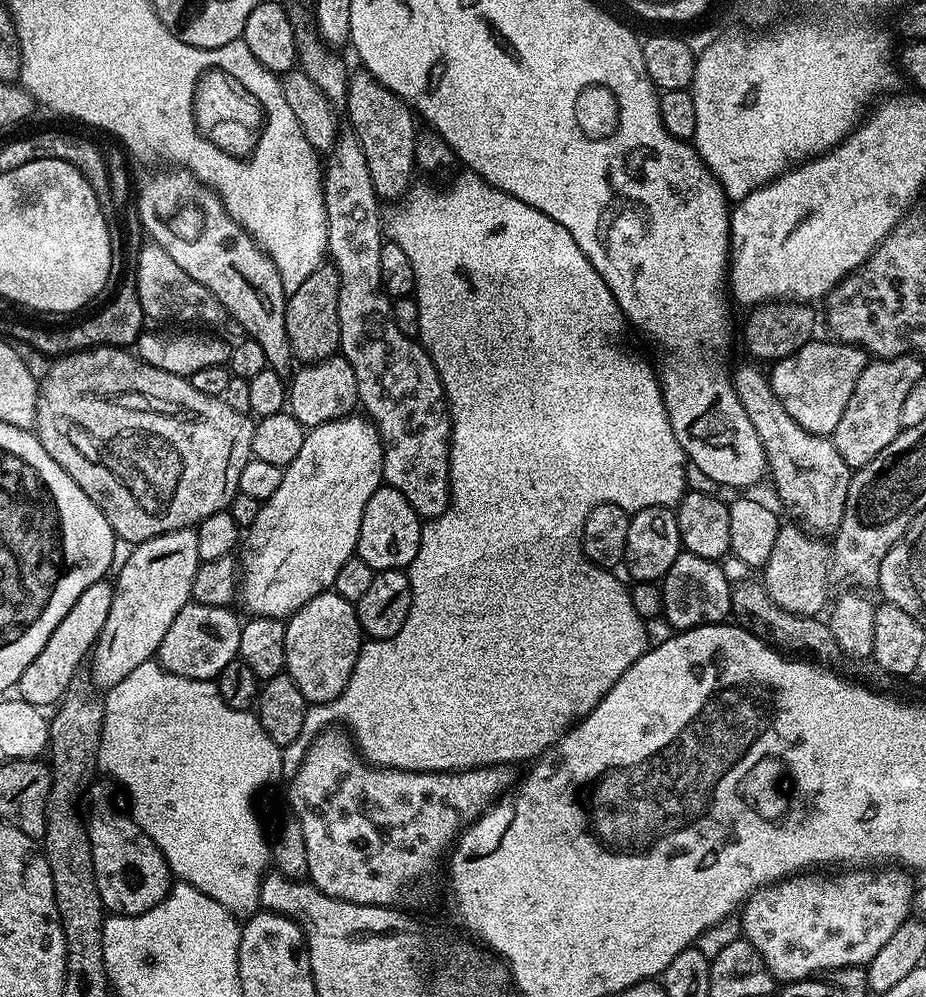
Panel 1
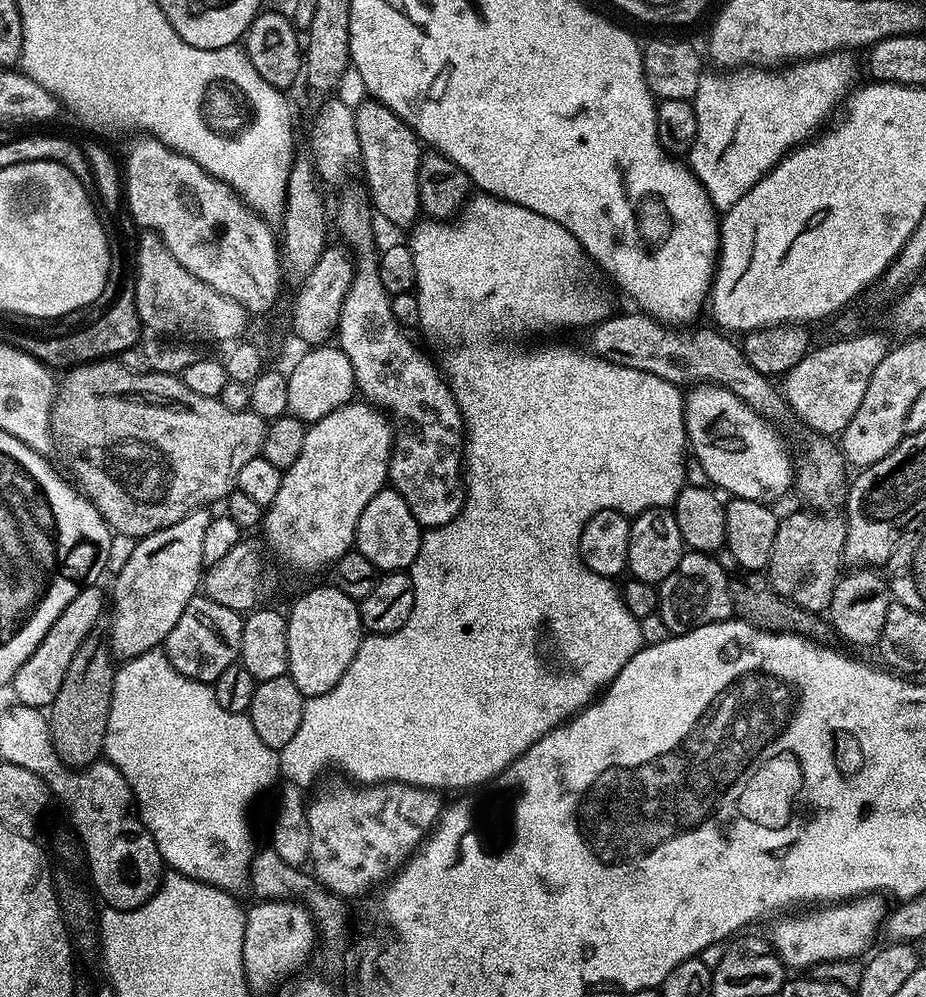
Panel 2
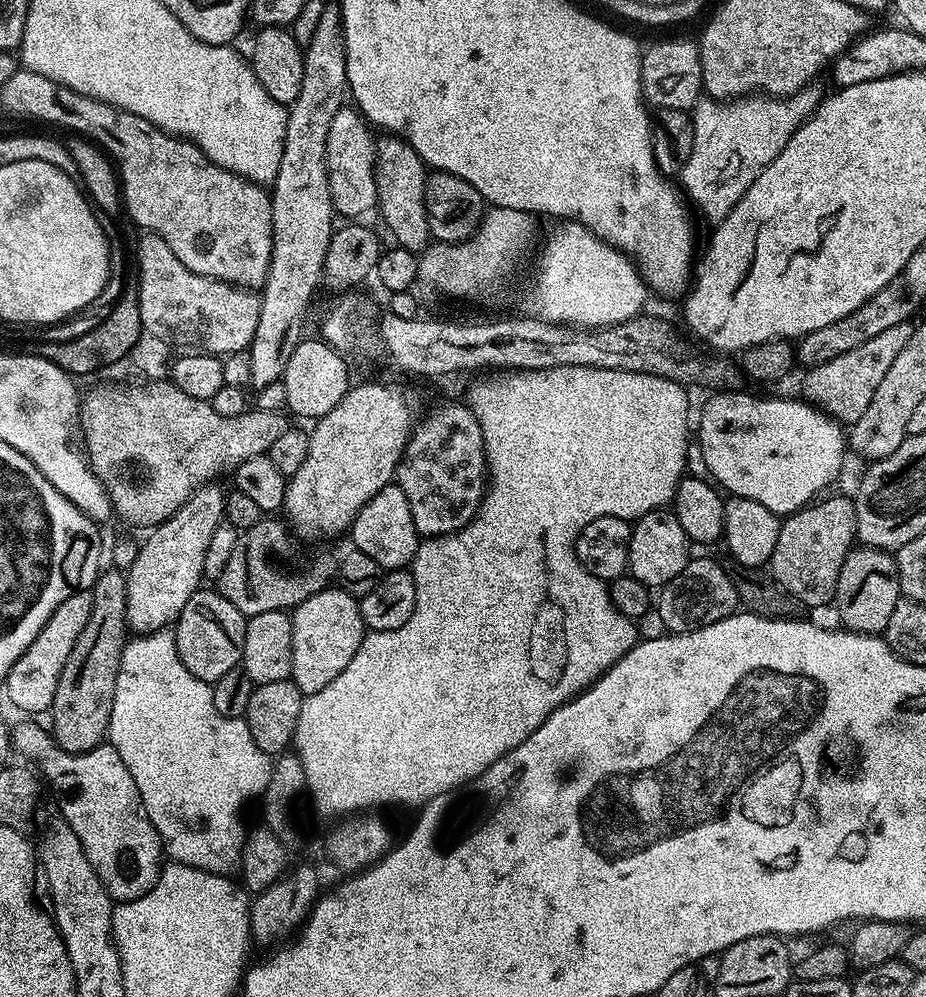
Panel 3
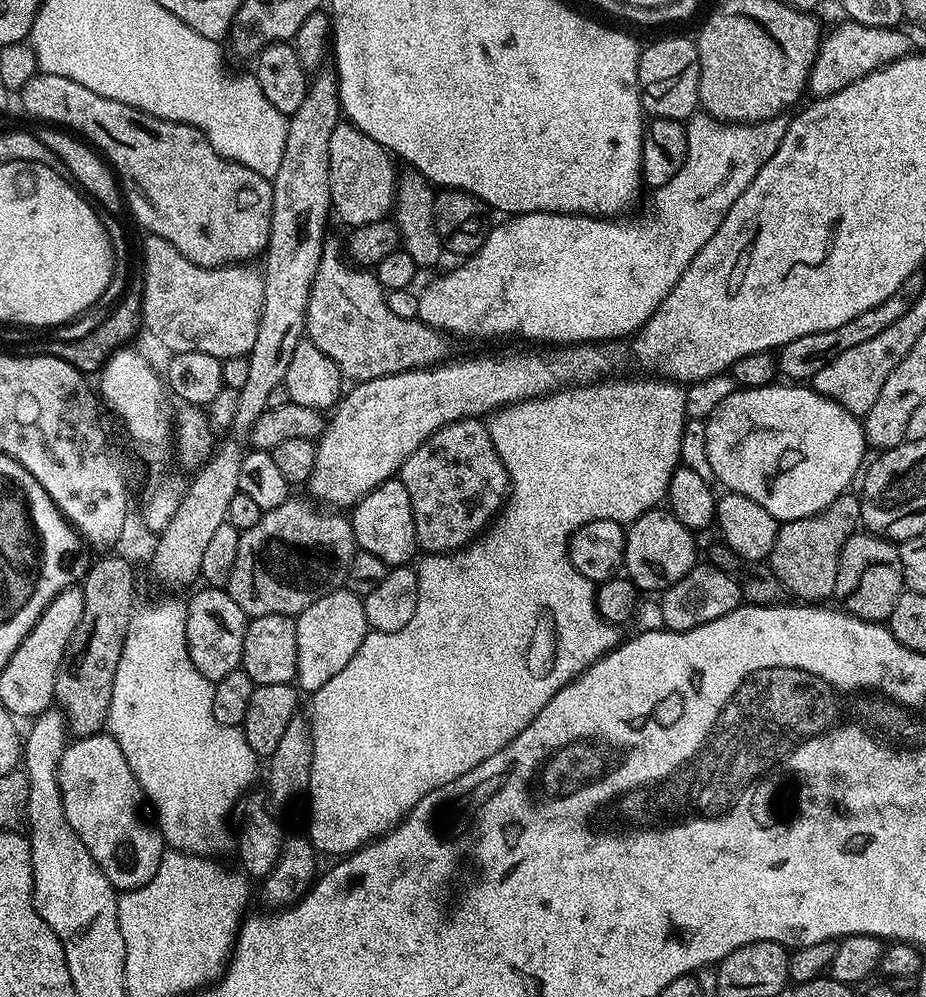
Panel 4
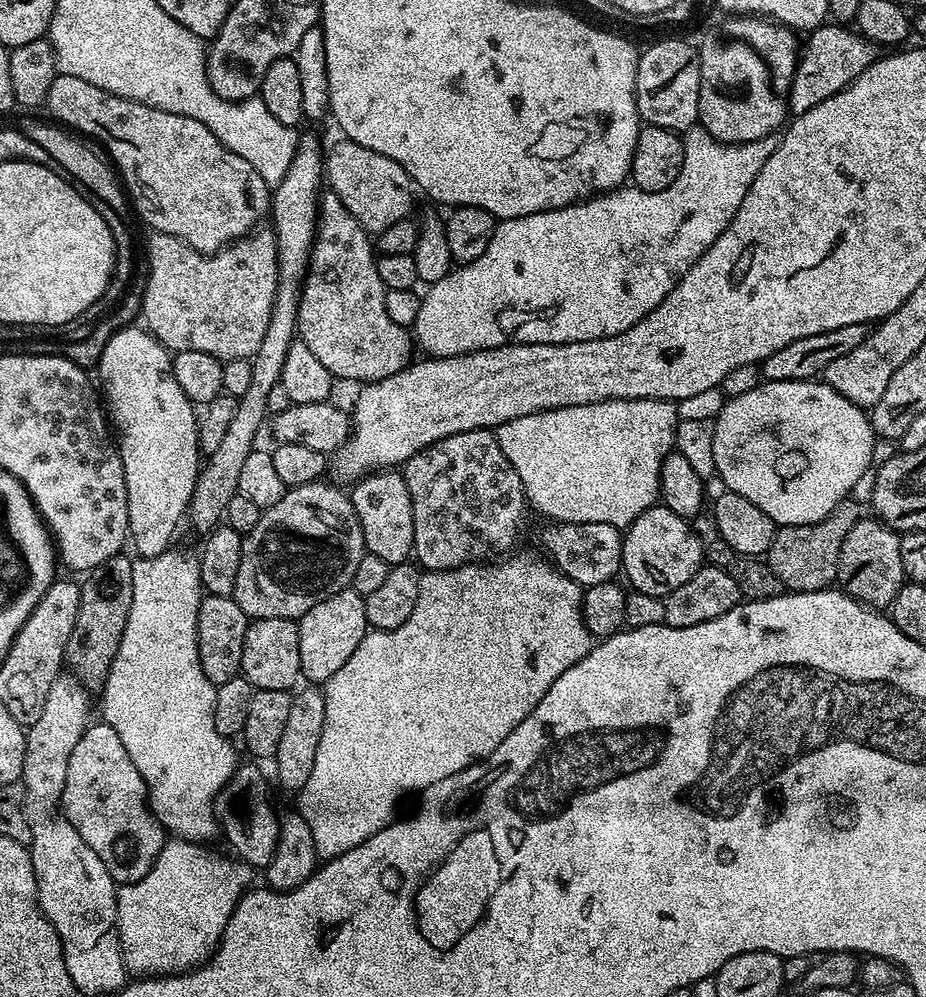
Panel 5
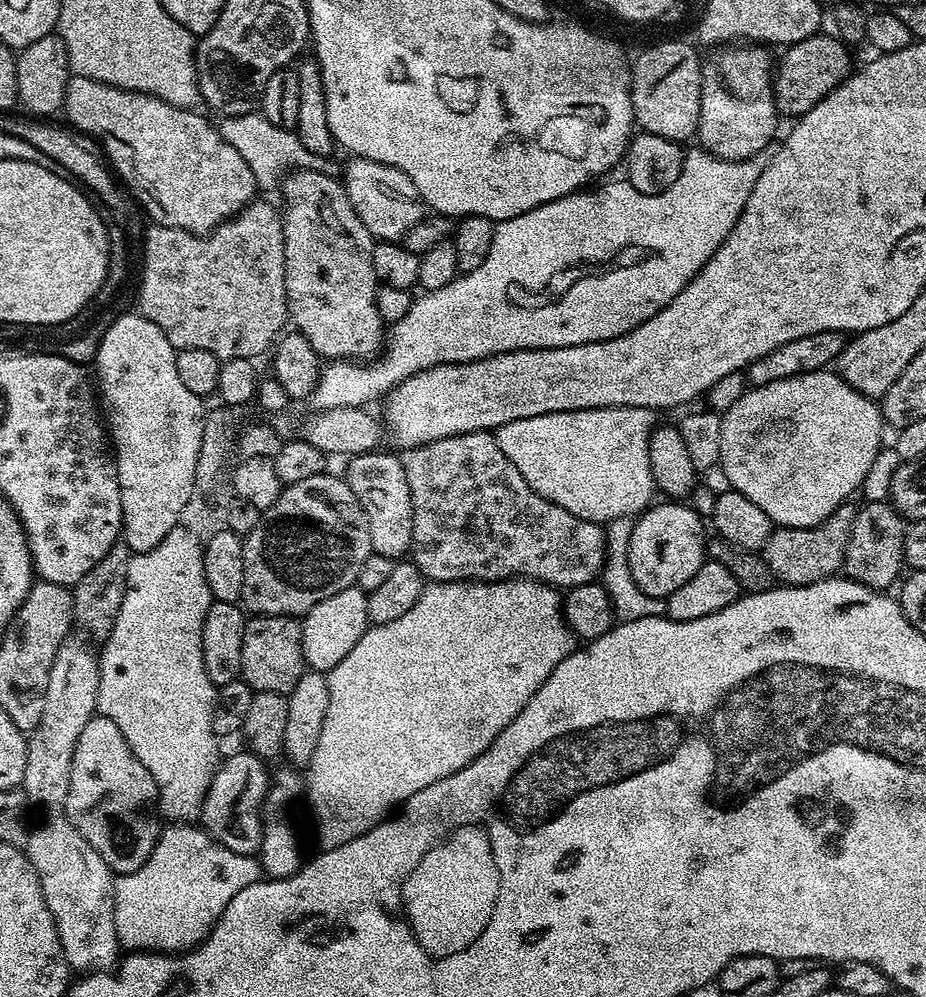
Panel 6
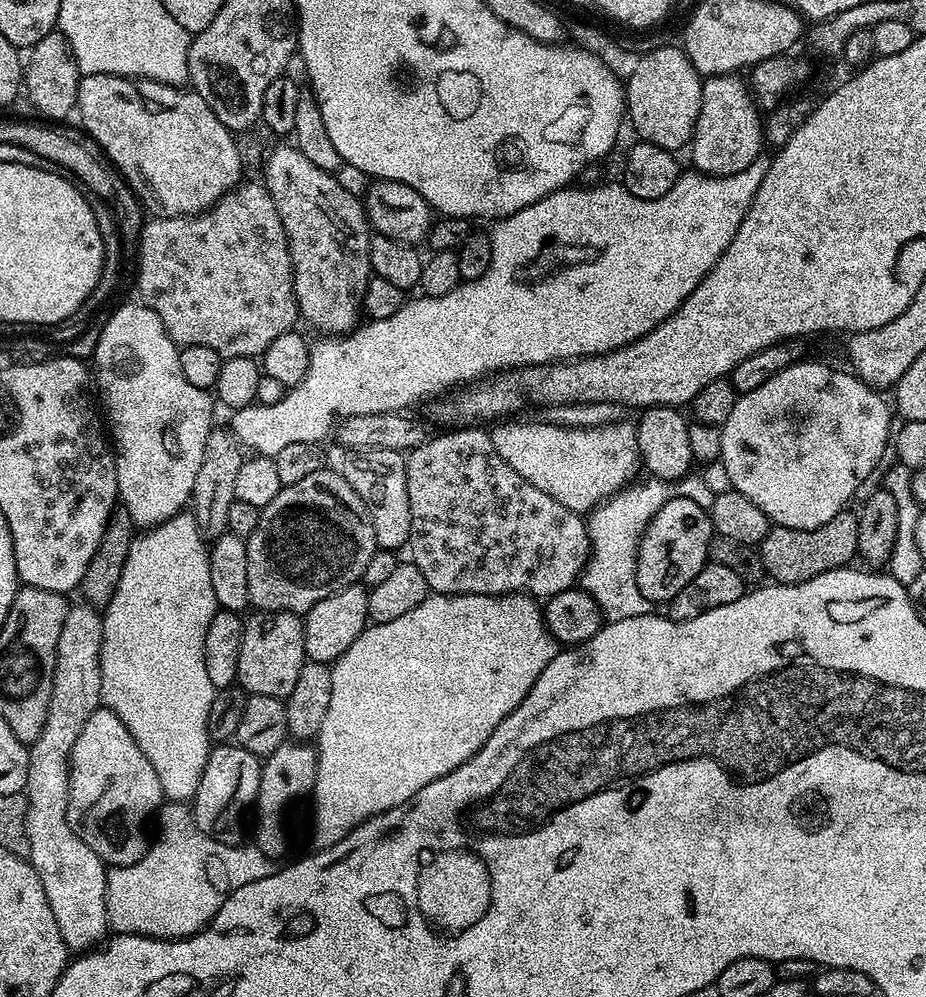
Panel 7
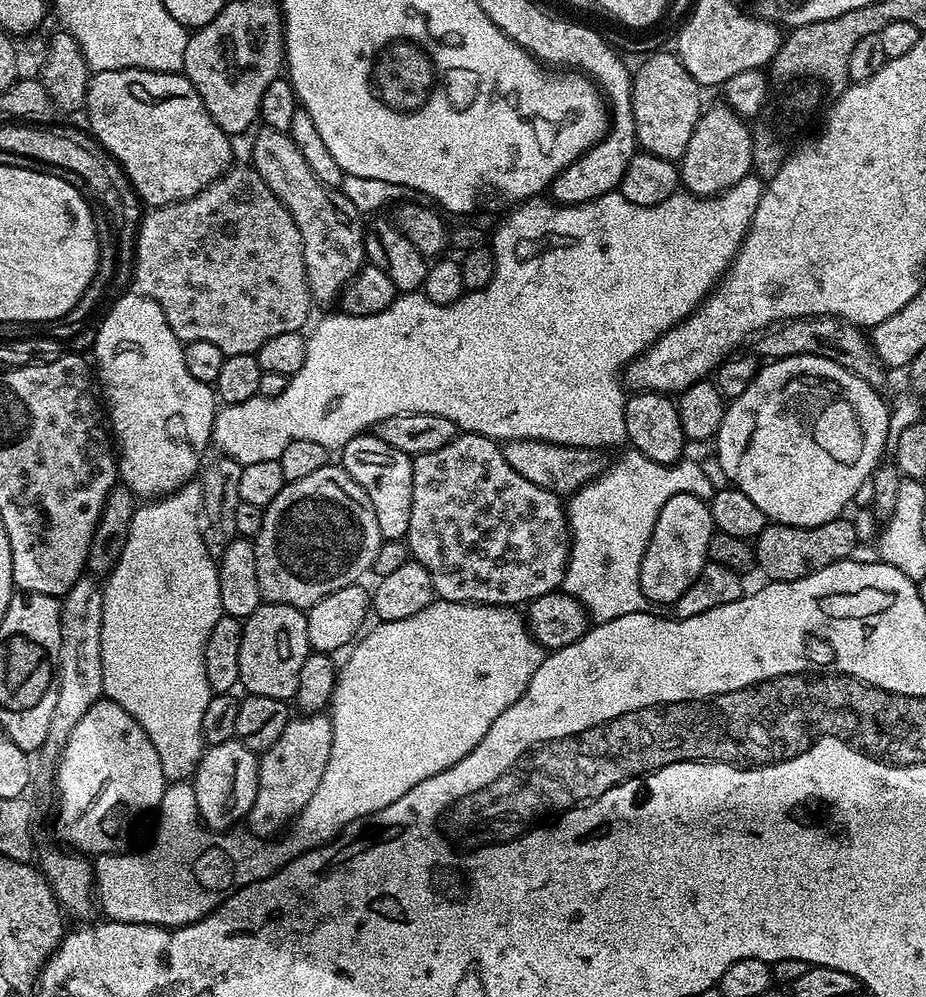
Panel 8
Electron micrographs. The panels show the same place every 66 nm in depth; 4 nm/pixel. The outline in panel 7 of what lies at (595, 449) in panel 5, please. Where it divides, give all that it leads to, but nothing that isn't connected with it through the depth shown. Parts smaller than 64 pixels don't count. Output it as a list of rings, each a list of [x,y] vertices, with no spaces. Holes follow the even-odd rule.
[[[623,418],[617,419],[610,424],[599,424],[597,428],[565,428],[562,424],[553,424],[551,422],[543,422],[544,424],[512,424],[516,422],[506,422],[497,425],[496,429],[491,429],[490,435],[494,442],[494,450],[498,450],[498,454],[502,454],[502,458],[506,458],[506,462],[510,462],[510,466],[514,466],[514,470],[518,470],[518,474],[522,474],[522,478],[526,478],[526,482],[530,482],[534,486],[538,486],[538,490],[543,490],[546,494],[550,494],[550,498],[554,498],[558,502],[562,502],[562,506],[566,506],[570,510],[581,514],[591,513],[592,509],[603,504],[605,500],[610,499],[613,494],[620,491],[629,482],[637,479],[638,469],[641,467],[640,451],[638,450],[638,438],[636,437],[636,425],[629,422],[627,424]]]

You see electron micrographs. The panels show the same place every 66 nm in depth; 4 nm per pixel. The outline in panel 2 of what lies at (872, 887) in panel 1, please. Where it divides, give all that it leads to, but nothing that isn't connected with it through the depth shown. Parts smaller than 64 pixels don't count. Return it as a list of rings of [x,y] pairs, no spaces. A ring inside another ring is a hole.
[[[865,894],[847,902],[781,915],[771,921],[772,949],[780,955],[780,960],[788,970],[810,970],[815,964],[828,960],[855,960],[863,957],[863,952],[871,946],[872,939],[878,936],[884,922],[886,907],[880,900],[883,899],[879,895]]]

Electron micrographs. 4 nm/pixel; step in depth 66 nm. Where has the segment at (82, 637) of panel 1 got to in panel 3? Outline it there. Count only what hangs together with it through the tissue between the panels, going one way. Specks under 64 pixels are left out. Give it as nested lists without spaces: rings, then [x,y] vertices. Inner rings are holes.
[[[91,591],[70,594],[70,598],[66,598],[54,614],[50,614],[46,626],[38,630],[38,638],[26,646],[22,658],[14,662],[10,674],[2,682],[2,688],[18,711],[47,713],[51,709],[54,690],[58,690],[58,678],[62,678],[62,666],[66,666],[66,658],[70,658],[70,650],[74,650],[74,642],[78,642],[78,634],[82,634],[90,618],[91,606]]]

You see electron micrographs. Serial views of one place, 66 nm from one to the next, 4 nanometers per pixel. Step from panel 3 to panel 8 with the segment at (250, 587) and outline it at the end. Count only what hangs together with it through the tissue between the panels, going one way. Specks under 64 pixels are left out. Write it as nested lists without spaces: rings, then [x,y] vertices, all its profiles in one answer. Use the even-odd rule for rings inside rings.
[[[329,462],[307,478],[284,483],[282,490],[278,490],[278,498],[264,509],[262,530],[258,530],[254,543],[261,601],[307,610],[326,598],[326,594],[334,594],[334,590],[342,590],[342,586],[363,581],[363,576],[372,572],[382,541],[378,517],[374,514],[374,506],[370,506],[370,498],[366,498],[366,490],[358,486],[339,463]]]

